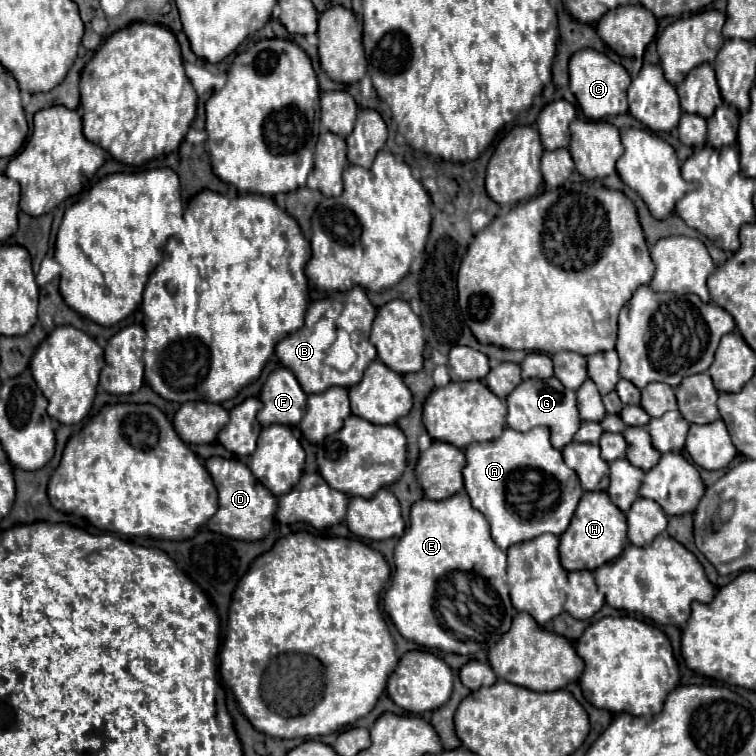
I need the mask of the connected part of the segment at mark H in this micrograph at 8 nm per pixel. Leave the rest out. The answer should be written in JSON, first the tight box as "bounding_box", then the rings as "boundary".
{"bounding_box":[559,491,627,571],"boundary":[[[587,491],[579,501],[571,525],[561,535],[561,545],[559,545],[561,565],[567,571],[579,571],[579,569],[593,571],[603,563],[615,559],[625,545],[627,545],[627,521],[623,511],[609,499],[605,491]]]}

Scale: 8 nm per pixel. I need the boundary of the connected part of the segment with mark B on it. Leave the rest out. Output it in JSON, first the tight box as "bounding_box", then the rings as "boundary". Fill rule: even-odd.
{"bounding_box":[275,287,377,393],"boundary":[[[353,287],[351,291],[335,293],[331,297],[313,301],[307,309],[305,325],[301,329],[293,331],[291,335],[287,335],[285,339],[281,339],[275,347],[275,353],[281,361],[281,365],[285,365],[287,369],[293,371],[293,375],[297,377],[297,381],[299,381],[301,389],[305,389],[305,393],[321,393],[333,385],[341,385],[341,387],[349,389],[357,381],[361,381],[361,373],[365,371],[365,365],[369,365],[369,361],[377,359],[377,351],[369,341],[371,323],[373,323],[375,315],[377,315],[377,309],[371,305],[371,301],[367,299],[367,295],[361,287]],[[337,329],[345,329],[351,335],[353,349],[357,353],[357,361],[351,365],[349,371],[337,371],[335,367],[325,363],[327,347],[331,347],[335,343]]]}

